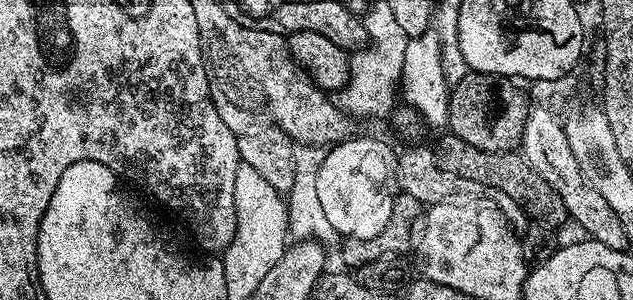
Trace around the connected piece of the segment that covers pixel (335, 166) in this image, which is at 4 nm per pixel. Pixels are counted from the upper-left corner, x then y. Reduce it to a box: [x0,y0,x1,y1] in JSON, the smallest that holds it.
[316,137,399,239]

